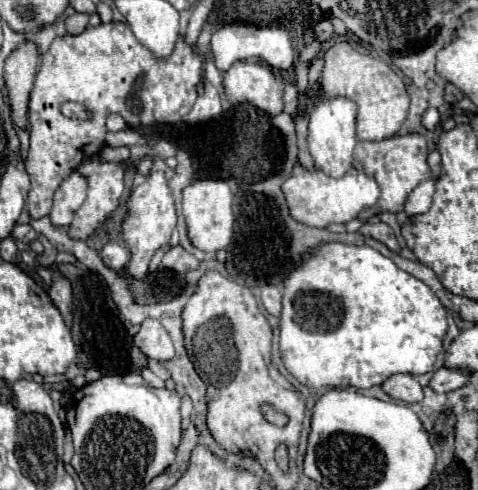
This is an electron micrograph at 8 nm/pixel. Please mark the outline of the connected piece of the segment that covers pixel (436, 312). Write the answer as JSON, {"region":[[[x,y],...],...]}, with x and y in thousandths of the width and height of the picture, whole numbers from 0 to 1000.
{"region":[[[669,496],[653,520],[636,520],[628,533],[628,545],[594,569],[594,602],[590,602],[590,643],[586,643],[586,720],[590,720],[590,741],[594,749],[640,790],[649,794],[669,794],[669,790],[720,790],[736,786],[745,794],[770,794],[782,786],[799,786],[803,773],[828,765],[828,761],[849,761],[849,765],[879,765],[904,757],[916,720],[925,716],[929,704],[929,684],[937,676],[937,647],[933,631],[921,618],[921,610],[900,594],[895,582],[874,573],[870,565],[854,561],[849,553],[833,549],[812,524],[791,516],[787,508],[770,500],[724,500],[724,496]]]}

